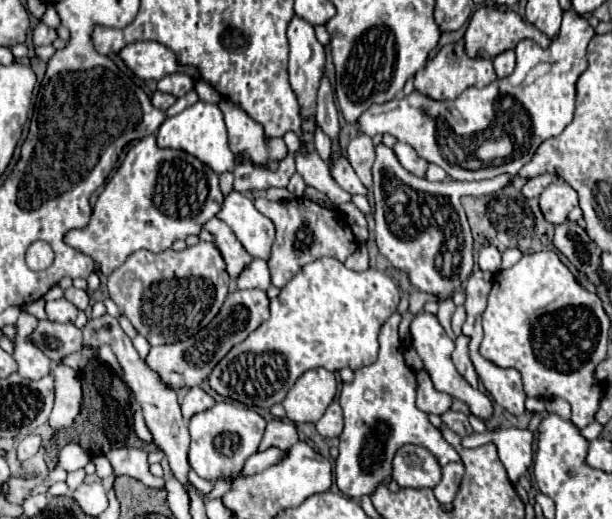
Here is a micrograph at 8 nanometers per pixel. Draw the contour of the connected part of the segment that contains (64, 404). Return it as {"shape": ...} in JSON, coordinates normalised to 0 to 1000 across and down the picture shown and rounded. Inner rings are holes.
{"shape":[[[105,699],[88,703],[88,788],[82,796],[82,823],[88,830],[111,827],[134,788],[134,738],[121,711]]]}

